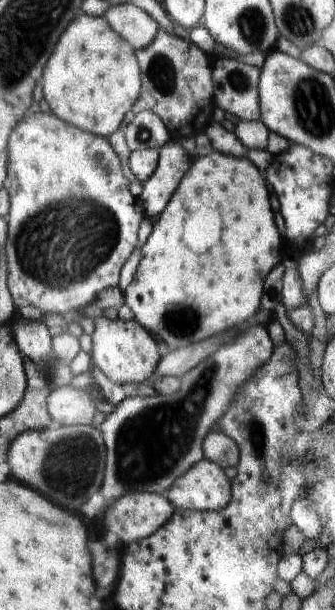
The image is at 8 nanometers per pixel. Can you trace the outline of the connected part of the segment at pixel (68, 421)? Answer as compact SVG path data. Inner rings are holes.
M71 385L57 387L47 398L48 413L52 425L78 426L91 424L96 406L89 393Z

